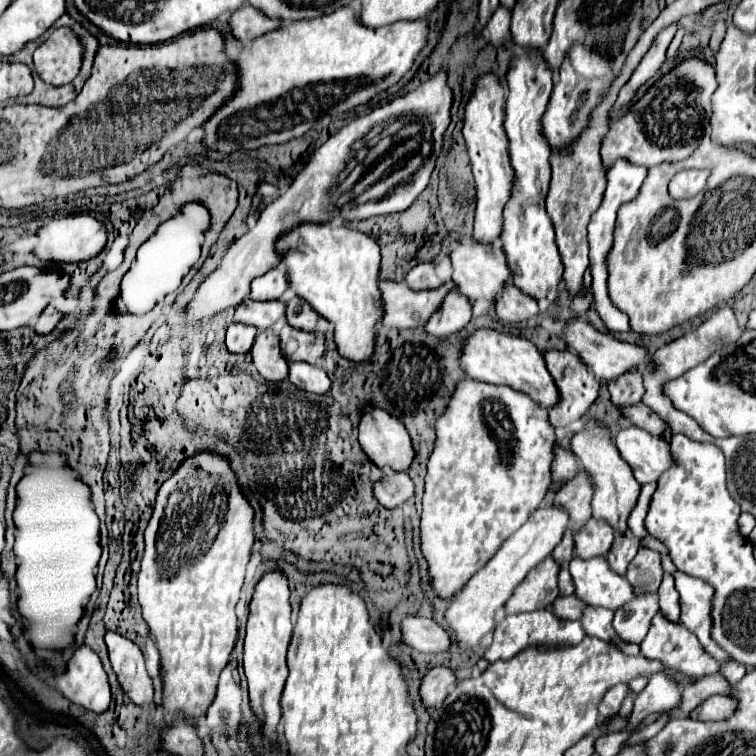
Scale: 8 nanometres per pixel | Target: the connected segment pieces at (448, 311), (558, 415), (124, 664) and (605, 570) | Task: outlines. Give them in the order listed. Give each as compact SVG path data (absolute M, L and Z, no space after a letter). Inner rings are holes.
M457 289L447 293L447 299L443 299L443 305L431 315L427 321L427 333L435 337L447 337L459 329L463 329L471 319L471 303L465 295L461 295Z
M547 349L543 351L543 359L547 365L547 371L551 373L557 389L559 389L559 405L553 405L549 409L549 421L553 427L565 427L571 421L577 421L589 405L597 399L599 395L599 379L575 357L571 351L557 351L557 349Z
M107 631L105 643L109 647L109 659L117 673L119 685L129 695L129 699L137 705L149 705L151 711L159 707L155 699L155 687L153 681L145 669L145 659L141 649L127 637Z
M573 557L569 561L569 571L575 581L575 595L587 605L599 605L616 611L635 597L629 581L617 573L611 573L605 557Z

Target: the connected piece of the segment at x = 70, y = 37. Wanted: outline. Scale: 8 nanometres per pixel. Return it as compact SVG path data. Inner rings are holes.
M61 27L35 49L33 61L45 83L71 83L81 67L81 43L71 29Z

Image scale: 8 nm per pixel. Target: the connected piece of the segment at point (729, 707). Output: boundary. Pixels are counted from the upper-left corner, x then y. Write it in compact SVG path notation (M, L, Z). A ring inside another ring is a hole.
M711 695L707 701L703 701L699 707L691 711L693 719L727 719L735 711L735 701L731 701L727 695Z

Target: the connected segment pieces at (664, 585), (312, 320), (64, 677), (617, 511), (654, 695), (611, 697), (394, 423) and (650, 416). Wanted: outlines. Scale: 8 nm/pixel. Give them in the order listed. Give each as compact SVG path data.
M669 573L663 575L663 581L661 581L657 595L659 595L659 607L663 609L667 619L679 621L679 593L675 589L673 575L669 575Z
M293 297L287 303L287 321L295 329L313 331L313 333L317 333L317 331L325 333L329 327L329 321L323 319L319 313L315 313L315 309L301 297Z
M77 647L67 663L67 671L55 675L57 689L73 703L103 713L111 701L111 689L105 687L107 673L101 659L89 647Z
M589 419L585 423L583 431L579 431L571 437L571 451L579 457L579 463L587 471L587 475L591 475L593 517L605 519L613 529L617 529L619 533L625 533L627 531L627 517L629 517L631 509L635 507L641 487L635 481L631 467L627 465L627 461L623 461L619 449L615 447L609 427L599 419Z
M663 673L653 675L649 679L647 687L639 695L635 695L633 709L627 719L627 729L623 729L623 731L627 731L627 733L637 731L637 727L643 723L645 717L649 717L653 713L665 713L665 711L673 709L679 701L681 701L679 685Z
M621 683L621 685L615 685L613 689L609 689L609 691L605 693L601 705L599 705L599 713L601 713L601 717L603 717L603 719L613 717L613 715L619 711L623 699L629 695L629 691L631 691L629 685L623 685L623 683Z
M375 407L365 409L361 423L359 423L359 443L361 443L363 451L367 453L367 457L379 469L389 467L393 471L407 471L415 457L411 437L407 437L407 429L403 429L403 423L383 409L375 409Z
M627 405L627 407L619 407L619 411L623 413L623 417L627 417L633 425L649 431L651 435L661 437L661 433L667 429L667 423L661 421L661 417L657 417L655 411L651 411L647 405Z

